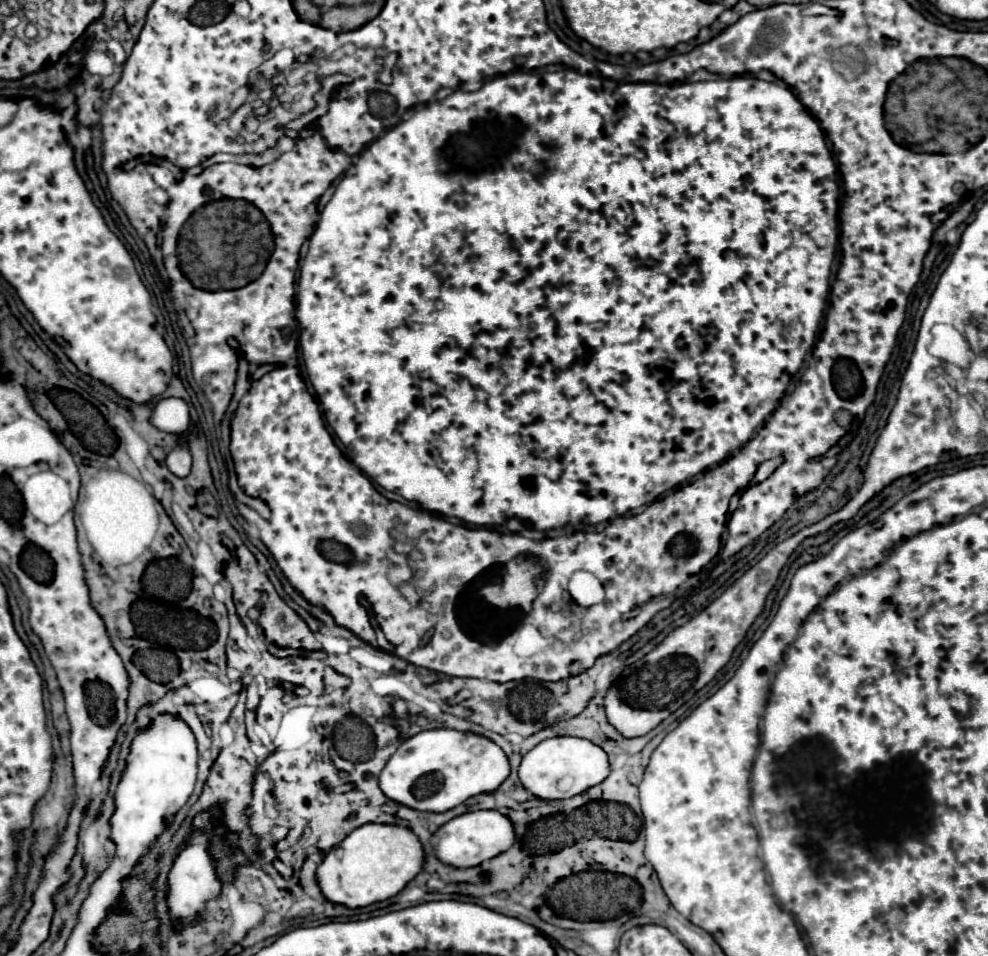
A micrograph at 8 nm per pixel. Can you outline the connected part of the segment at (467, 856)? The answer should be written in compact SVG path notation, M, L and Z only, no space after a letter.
M476 810L476 812L466 812L442 826L438 830L438 844L436 844L436 854L444 864L456 866L456 868L472 868L482 864L484 860L490 860L506 850L512 848L516 840L514 826L510 818L496 810Z

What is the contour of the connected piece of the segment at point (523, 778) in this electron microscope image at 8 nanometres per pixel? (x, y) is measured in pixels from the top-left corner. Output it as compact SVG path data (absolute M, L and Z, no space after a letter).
M556 736L534 746L518 768L520 782L528 792L542 800L564 800L586 792L588 788L604 782L610 774L610 764L606 752L586 738Z

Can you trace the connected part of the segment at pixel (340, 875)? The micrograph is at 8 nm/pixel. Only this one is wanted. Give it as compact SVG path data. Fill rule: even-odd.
M364 824L326 854L318 868L318 884L330 902L362 908L396 896L422 868L424 848L410 828L396 824Z

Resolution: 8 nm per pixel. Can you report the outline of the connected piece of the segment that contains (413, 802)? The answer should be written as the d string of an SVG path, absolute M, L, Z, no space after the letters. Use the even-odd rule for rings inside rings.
M436 728L402 742L380 774L380 788L390 800L404 806L426 812L446 812L476 794L494 792L508 774L508 756L490 738L474 732Z

